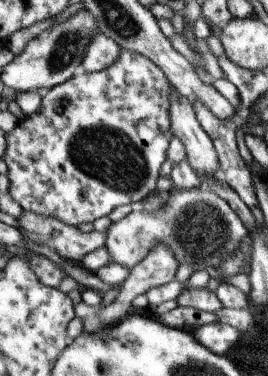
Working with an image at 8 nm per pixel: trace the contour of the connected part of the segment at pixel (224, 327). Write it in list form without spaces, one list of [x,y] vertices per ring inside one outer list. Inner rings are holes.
[[[224,323],[205,324],[195,328],[192,333],[199,344],[220,356],[224,356],[230,350],[230,346],[242,336],[237,328]]]

